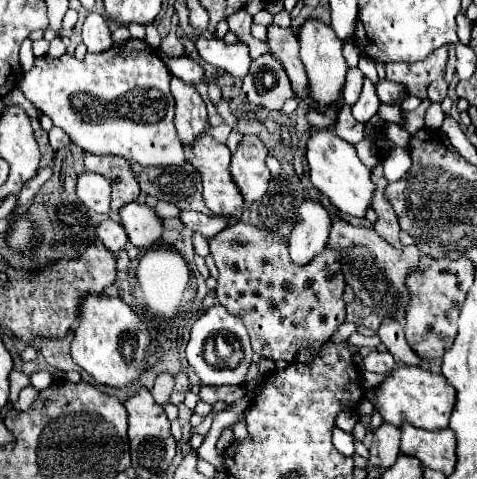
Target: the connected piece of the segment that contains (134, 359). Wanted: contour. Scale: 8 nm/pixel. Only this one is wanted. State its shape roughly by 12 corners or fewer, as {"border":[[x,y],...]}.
{"border":[[89,293],[71,357],[97,383],[145,371],[151,337],[125,301]]}

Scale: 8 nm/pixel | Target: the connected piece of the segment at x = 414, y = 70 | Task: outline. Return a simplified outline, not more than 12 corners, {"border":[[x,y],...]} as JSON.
{"border":[[447,47],[425,61],[387,65],[387,81],[425,99],[429,83],[445,77]]}

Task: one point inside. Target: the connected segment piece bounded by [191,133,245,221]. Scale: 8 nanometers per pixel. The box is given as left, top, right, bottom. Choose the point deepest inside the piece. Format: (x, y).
(222, 196)

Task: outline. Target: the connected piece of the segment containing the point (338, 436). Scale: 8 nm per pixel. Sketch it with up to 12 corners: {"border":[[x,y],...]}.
{"border":[[335,427],[333,445],[339,453],[351,457],[355,453],[353,435]]}

